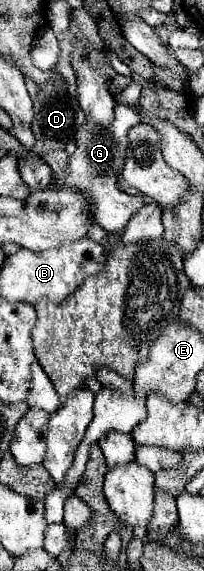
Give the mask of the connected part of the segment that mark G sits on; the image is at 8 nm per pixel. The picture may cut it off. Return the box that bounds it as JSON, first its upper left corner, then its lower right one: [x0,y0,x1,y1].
[57,104,145,234]

